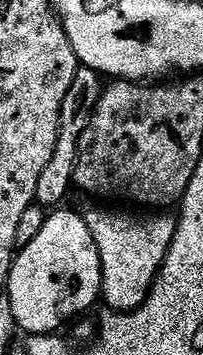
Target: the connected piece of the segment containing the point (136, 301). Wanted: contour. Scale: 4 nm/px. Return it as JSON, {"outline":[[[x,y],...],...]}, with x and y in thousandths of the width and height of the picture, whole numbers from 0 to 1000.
{"outline":[[[463,580],[414,617],[473,682],[502,752],[502,831],[522,868],[552,879],[665,879],[709,854],[778,763],[837,713],[857,662],[877,645],[872,617],[837,603],[700,603],[616,608],[601,597],[517,597],[517,583]]]}

